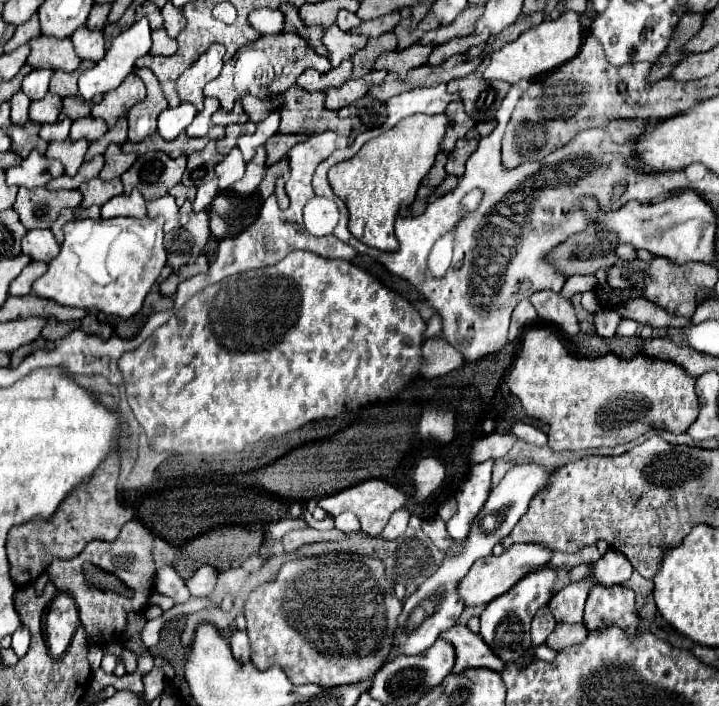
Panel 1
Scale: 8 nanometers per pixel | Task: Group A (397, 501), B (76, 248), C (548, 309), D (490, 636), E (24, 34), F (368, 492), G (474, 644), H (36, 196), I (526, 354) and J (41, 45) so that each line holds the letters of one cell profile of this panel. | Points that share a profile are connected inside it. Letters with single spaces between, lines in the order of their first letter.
A F
B
C
D
E
G
H
I
J

